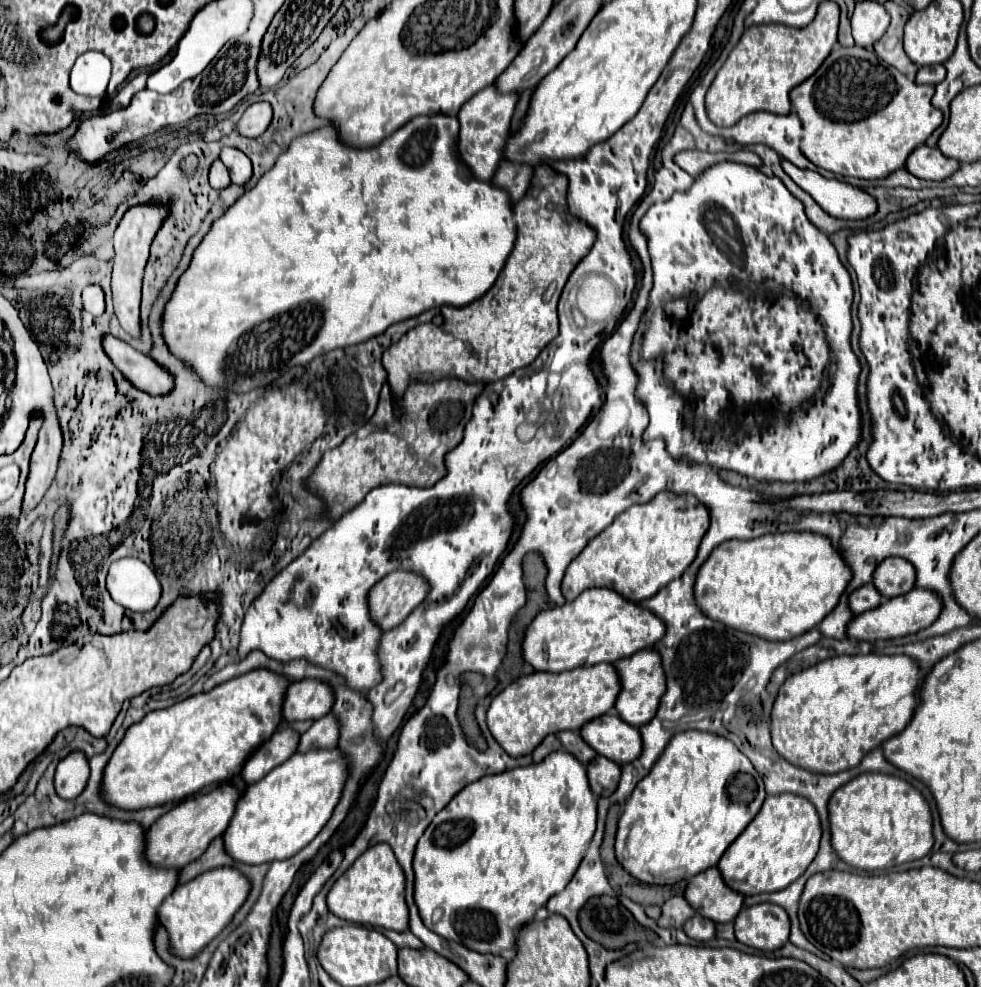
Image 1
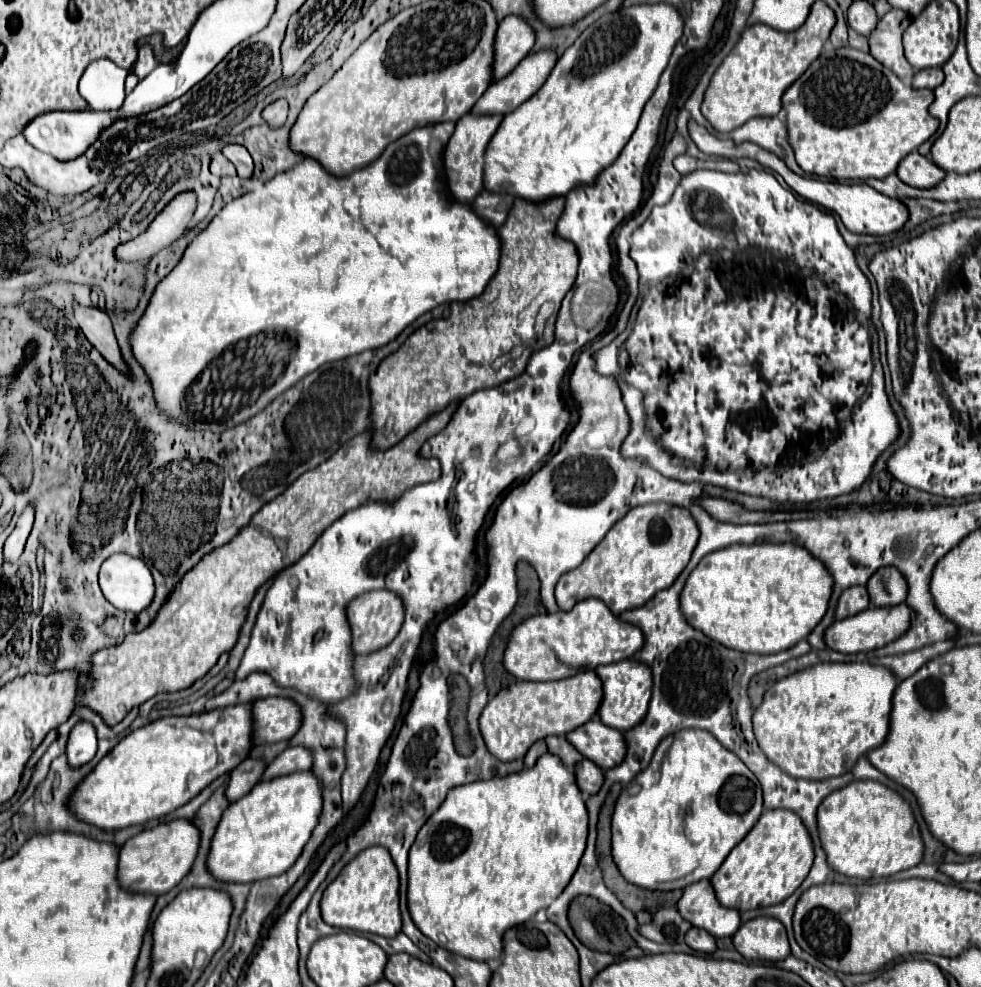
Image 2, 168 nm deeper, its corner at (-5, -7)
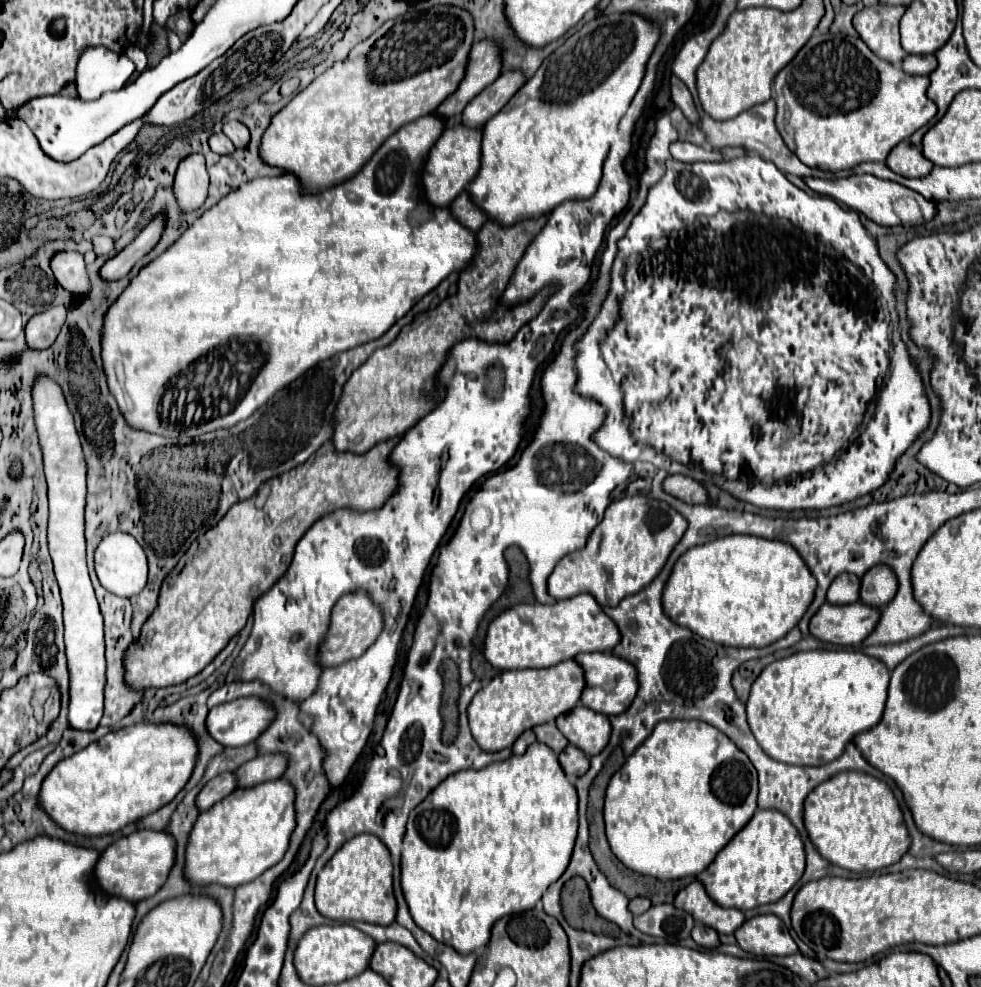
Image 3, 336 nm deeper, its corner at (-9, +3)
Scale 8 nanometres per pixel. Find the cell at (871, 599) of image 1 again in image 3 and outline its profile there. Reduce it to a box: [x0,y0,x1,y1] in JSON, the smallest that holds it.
[827,574,861,604]

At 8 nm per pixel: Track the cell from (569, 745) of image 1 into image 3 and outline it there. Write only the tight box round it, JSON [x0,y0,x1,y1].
[533,722,569,754]

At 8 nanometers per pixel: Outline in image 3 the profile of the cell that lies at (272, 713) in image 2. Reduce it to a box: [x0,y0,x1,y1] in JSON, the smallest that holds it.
[207,696,277,746]

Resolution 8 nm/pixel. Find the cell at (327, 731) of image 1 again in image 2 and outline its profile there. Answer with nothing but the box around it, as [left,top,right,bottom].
[261,746,311,782]

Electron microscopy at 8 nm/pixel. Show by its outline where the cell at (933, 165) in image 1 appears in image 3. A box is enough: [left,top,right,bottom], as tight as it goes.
[887,140,933,178]

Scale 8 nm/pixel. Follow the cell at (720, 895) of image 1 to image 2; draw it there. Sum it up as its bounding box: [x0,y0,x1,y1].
[677,880,741,936]

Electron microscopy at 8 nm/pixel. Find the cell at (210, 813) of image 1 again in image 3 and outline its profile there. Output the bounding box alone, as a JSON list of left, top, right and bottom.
[95,830,177,902]

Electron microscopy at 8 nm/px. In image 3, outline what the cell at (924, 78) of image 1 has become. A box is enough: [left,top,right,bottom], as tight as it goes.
[903,54,937,76]

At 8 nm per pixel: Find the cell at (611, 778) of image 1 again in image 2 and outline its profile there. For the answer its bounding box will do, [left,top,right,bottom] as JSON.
[575,758,603,800]

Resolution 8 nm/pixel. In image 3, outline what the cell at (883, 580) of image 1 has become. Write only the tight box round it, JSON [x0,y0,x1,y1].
[861,564,897,608]

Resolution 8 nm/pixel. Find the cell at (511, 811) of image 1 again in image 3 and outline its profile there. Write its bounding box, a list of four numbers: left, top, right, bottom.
[401,742,579,954]

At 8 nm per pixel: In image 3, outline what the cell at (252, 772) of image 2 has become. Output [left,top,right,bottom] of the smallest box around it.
[197,772,237,810]

